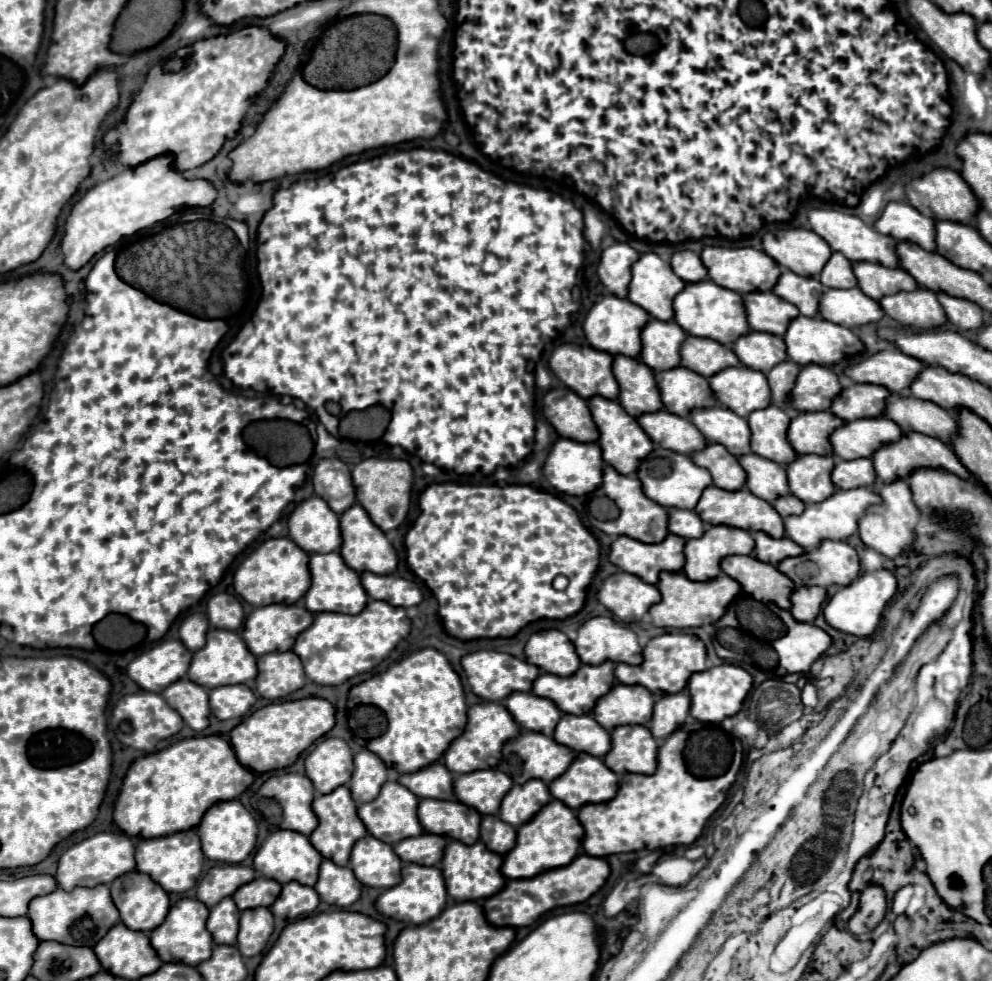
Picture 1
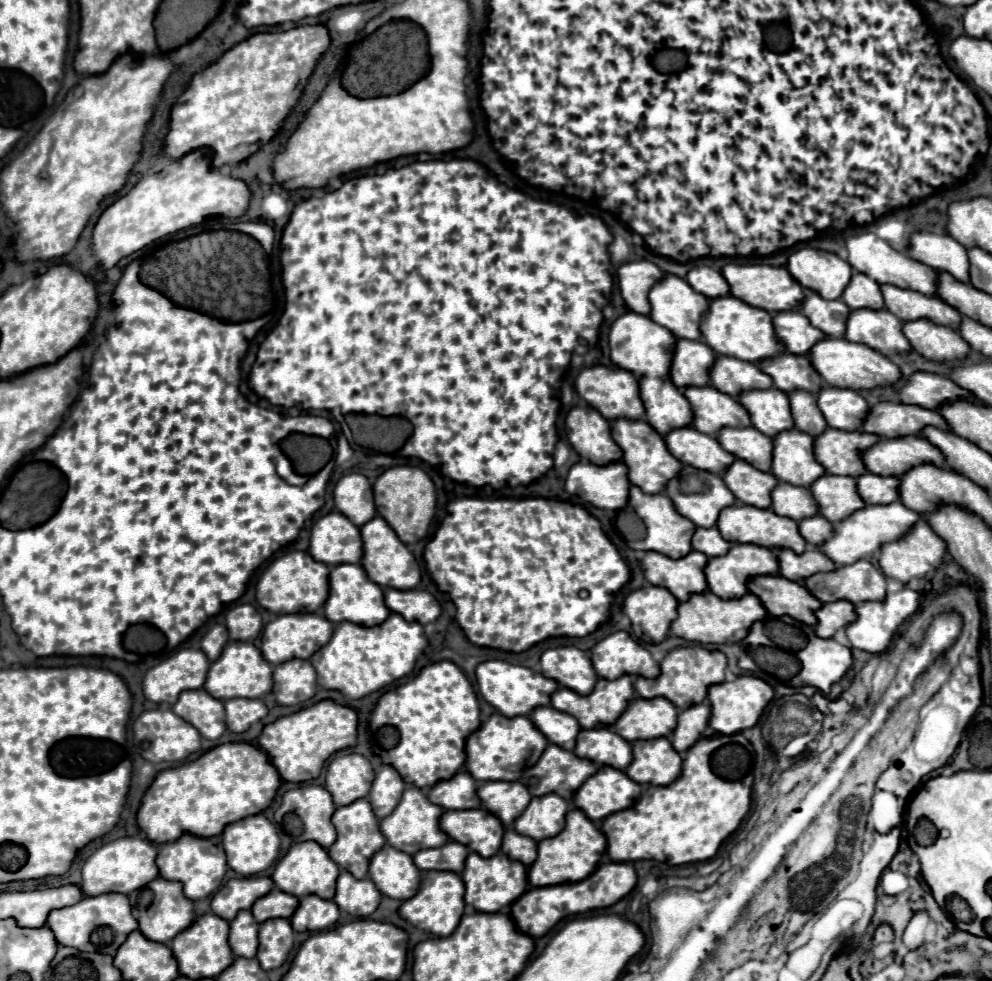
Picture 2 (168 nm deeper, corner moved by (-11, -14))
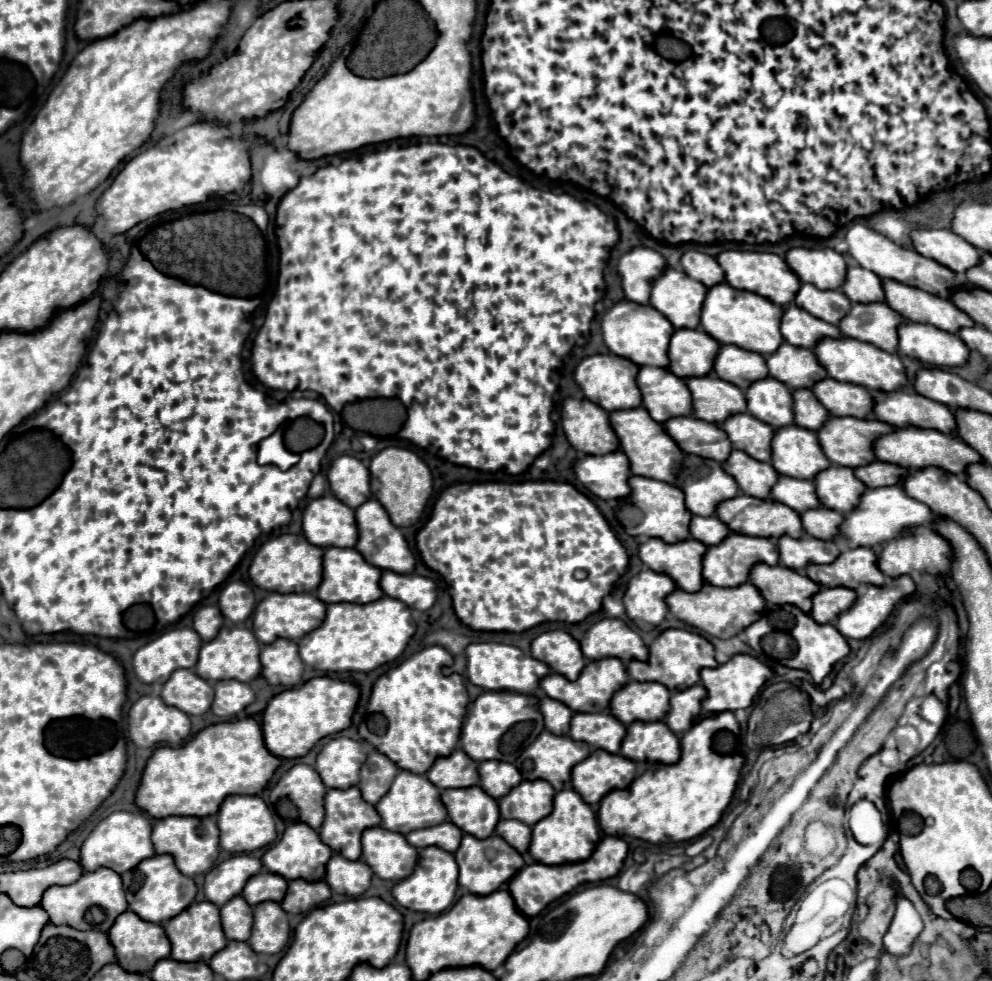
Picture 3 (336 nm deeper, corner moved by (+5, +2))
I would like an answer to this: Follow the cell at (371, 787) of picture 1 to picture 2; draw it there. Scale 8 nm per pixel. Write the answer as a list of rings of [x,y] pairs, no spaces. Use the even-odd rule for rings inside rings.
[[[382,766],[382,770],[376,774],[372,788],[366,796],[366,800],[372,804],[372,810],[378,820],[386,818],[396,808],[404,788],[406,788],[406,784],[394,768]]]

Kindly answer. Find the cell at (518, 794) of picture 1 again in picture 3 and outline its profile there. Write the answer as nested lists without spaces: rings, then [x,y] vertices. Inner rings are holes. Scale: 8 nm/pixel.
[[[524,780],[498,802],[500,817],[532,826],[552,812],[554,794],[546,780]]]

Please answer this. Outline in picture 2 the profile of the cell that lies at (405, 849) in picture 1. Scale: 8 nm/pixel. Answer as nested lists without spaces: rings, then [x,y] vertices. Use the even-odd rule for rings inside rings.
[[[446,842],[440,848],[428,848],[414,854],[414,864],[420,870],[448,870],[460,874],[464,870],[464,860],[468,856],[468,848],[458,842]]]

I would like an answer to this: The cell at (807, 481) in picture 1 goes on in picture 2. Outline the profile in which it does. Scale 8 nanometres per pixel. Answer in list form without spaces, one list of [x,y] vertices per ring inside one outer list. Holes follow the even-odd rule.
[[[824,474],[812,482],[810,492],[818,504],[820,514],[830,522],[844,520],[864,506],[862,498],[856,492],[856,478],[852,476]]]

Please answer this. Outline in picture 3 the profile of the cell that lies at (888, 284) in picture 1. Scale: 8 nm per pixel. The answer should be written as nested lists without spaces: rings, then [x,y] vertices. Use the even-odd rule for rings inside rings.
[[[886,280],[884,292],[886,292],[886,304],[910,322],[932,324],[952,334],[958,334],[958,330],[964,326],[974,326],[974,320],[960,308],[956,308],[954,302],[932,296],[920,288]]]

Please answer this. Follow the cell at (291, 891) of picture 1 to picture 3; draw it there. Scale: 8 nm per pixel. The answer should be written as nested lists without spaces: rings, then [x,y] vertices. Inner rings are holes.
[[[292,880],[288,884],[286,898],[282,900],[282,908],[290,914],[302,914],[314,910],[318,904],[330,898],[330,888],[324,880],[308,882],[308,880]]]

